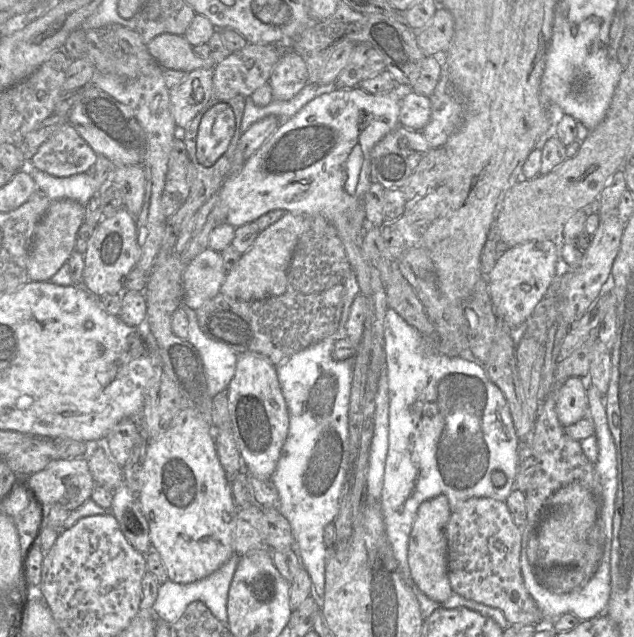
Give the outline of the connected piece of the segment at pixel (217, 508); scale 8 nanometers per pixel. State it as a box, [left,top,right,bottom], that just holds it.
[138,408,238,584]

